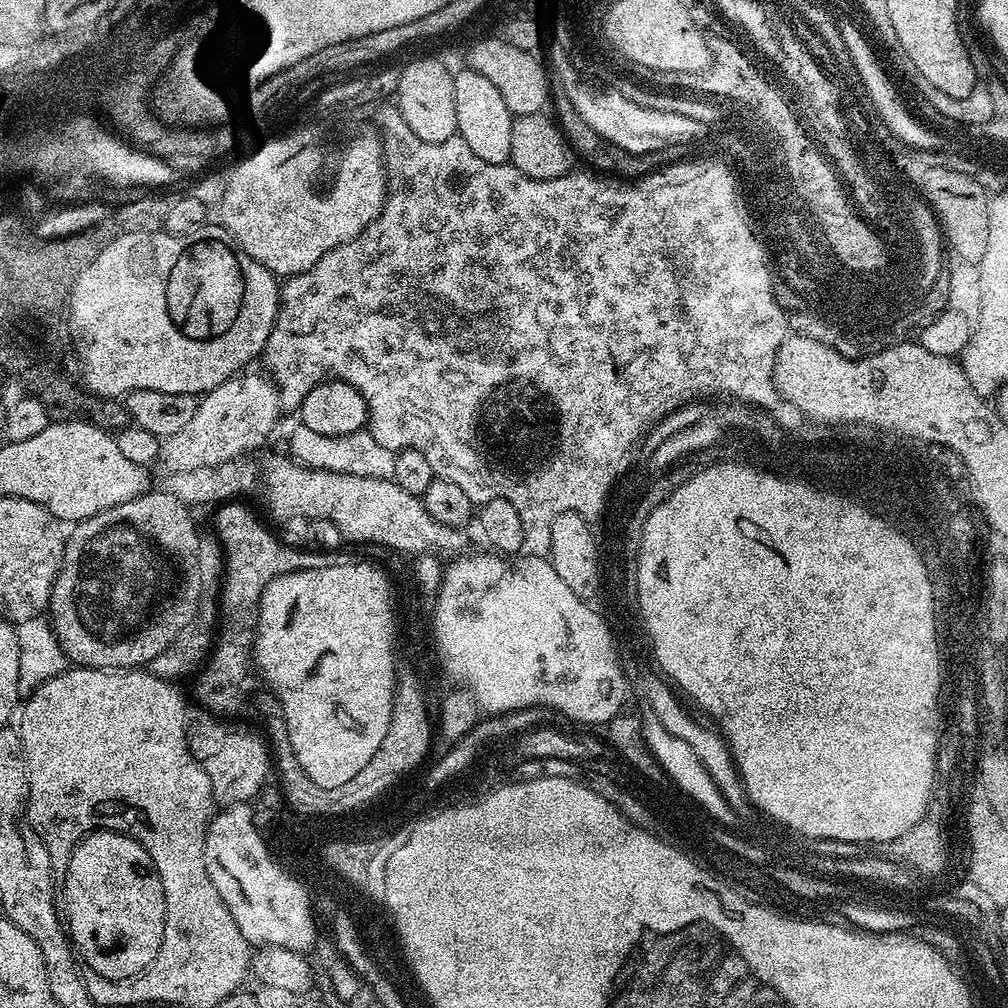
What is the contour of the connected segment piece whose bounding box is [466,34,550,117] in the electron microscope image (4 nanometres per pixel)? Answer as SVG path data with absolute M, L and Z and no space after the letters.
M492 34L489 40L476 40L468 48L467 67L473 72L482 74L482 78L490 78L494 86L498 89L498 94L506 98L506 106L512 111L513 117L535 116L545 111L546 105L550 100L550 83L548 76L544 73L544 68L540 65L540 60L532 52L527 52L524 46L516 46L505 43L499 35Z

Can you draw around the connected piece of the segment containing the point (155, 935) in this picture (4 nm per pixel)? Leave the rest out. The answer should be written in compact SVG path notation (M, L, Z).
M103 831L88 833L72 852L64 879L62 896L66 898L66 926L83 963L90 966L89 971L117 982L132 979L144 972L161 948L165 928L165 892L160 875L145 848L135 840L134 848L128 848L126 844L124 850L124 846L114 846L114 836L106 836Z

